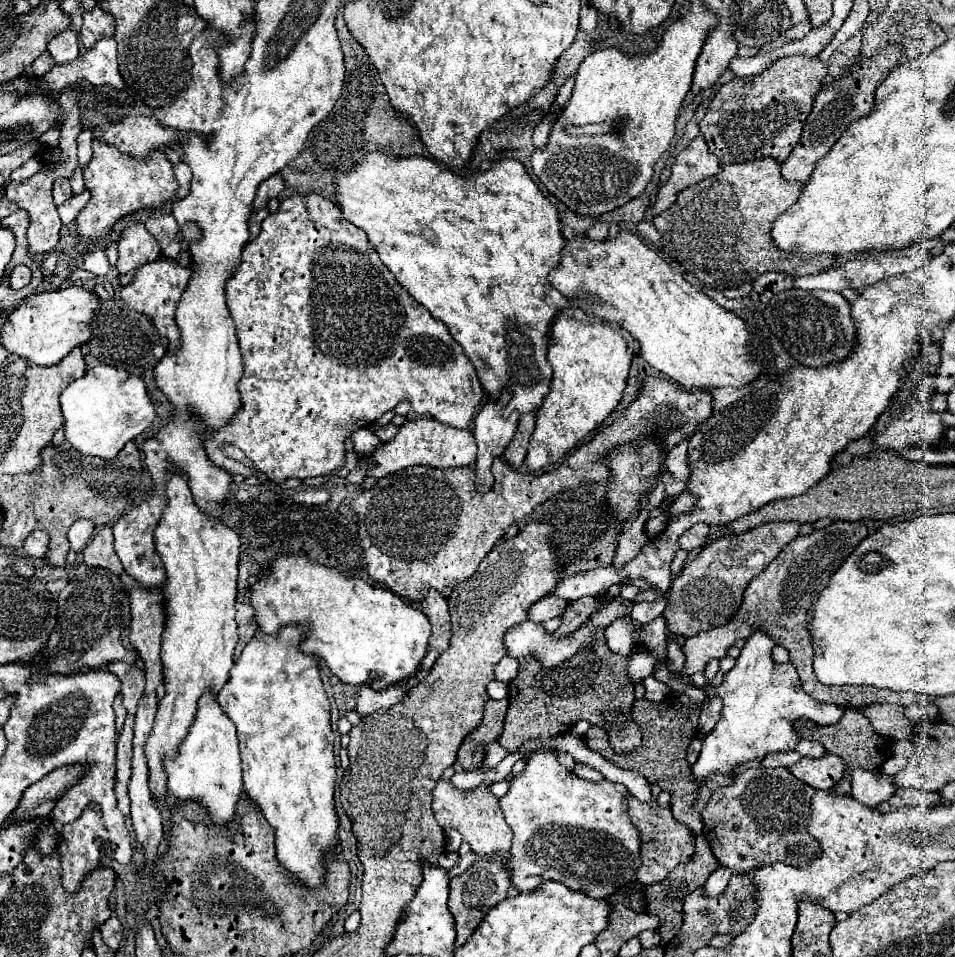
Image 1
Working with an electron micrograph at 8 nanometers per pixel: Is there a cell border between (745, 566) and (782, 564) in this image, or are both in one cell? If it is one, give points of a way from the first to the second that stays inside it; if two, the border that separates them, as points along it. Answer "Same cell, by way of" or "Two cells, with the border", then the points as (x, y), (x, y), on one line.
Two cells, with the border (700, 632), (712, 630), (712, 628), (728, 623), (740, 609), (748, 584), (788, 544), (791, 544), (799, 536)

